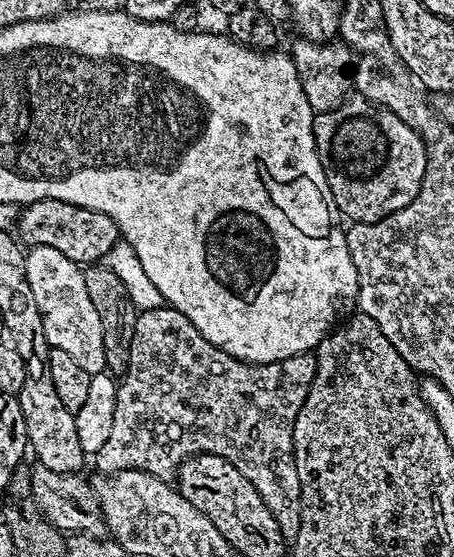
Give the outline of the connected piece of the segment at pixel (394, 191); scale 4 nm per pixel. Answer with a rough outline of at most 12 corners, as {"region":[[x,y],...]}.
{"region":[[345,101],[312,119],[345,219],[418,196],[426,150],[398,114]]}

